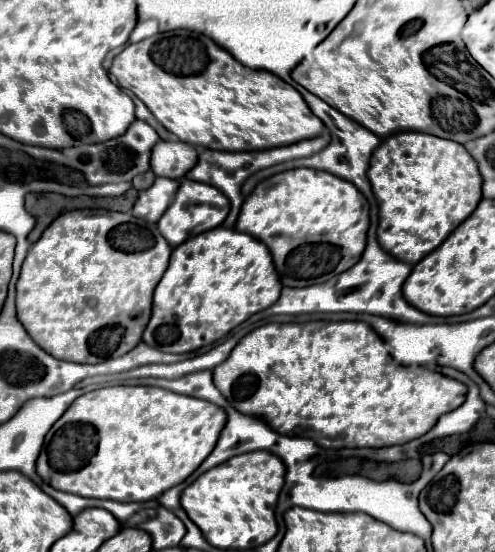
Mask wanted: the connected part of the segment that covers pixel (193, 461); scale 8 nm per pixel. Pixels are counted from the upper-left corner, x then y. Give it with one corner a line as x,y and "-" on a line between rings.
103,387
77,397
49,429
37,461
37,473
55,489
81,497
115,501
149,501
183,483
215,447
227,413
211,401
175,395
159,387

